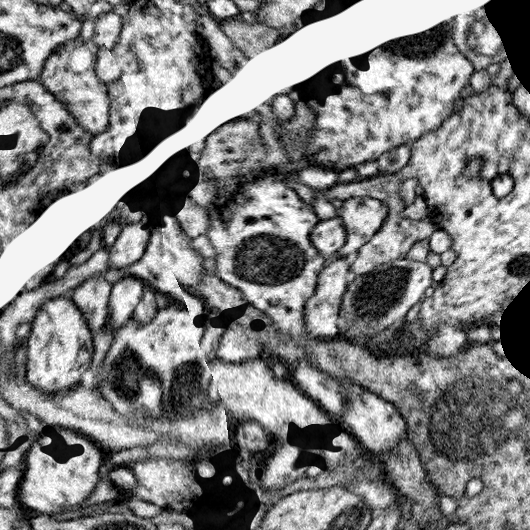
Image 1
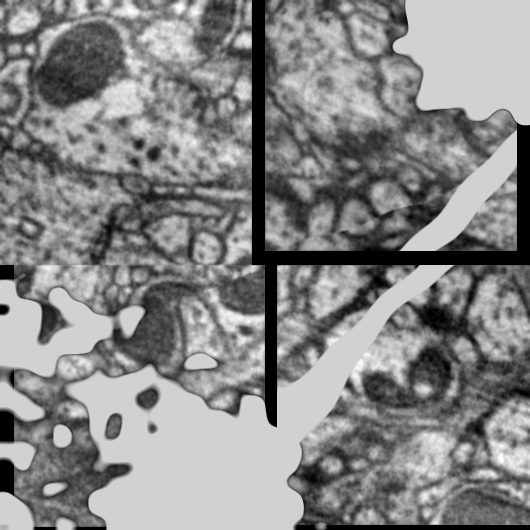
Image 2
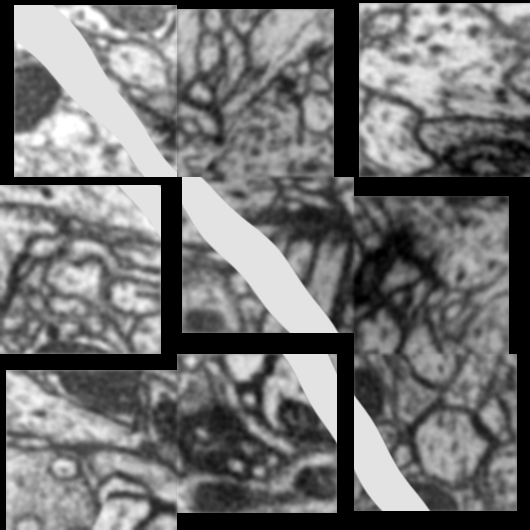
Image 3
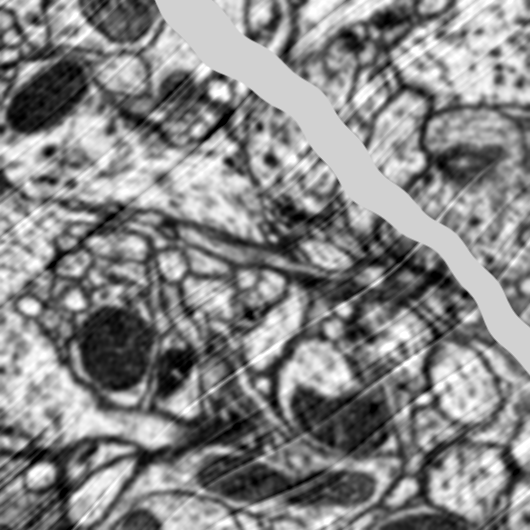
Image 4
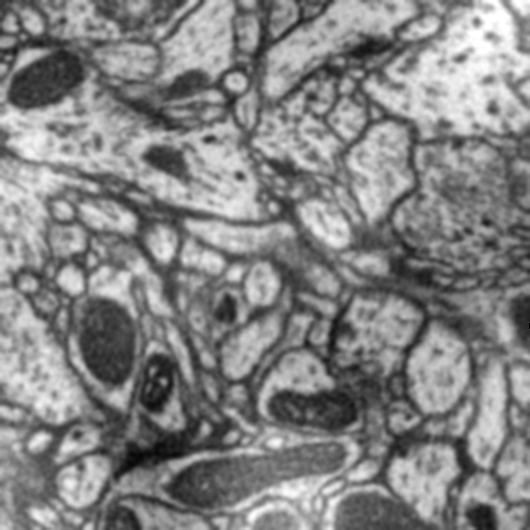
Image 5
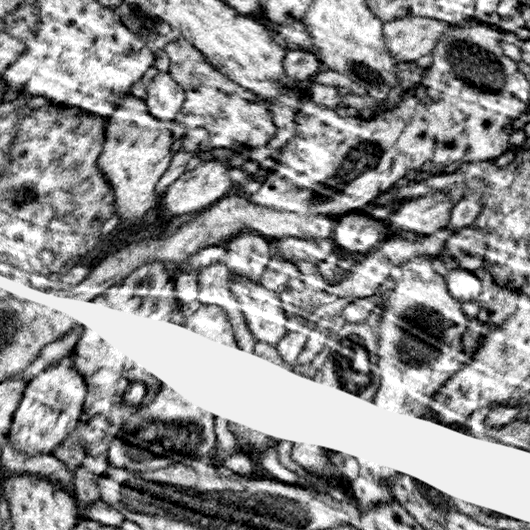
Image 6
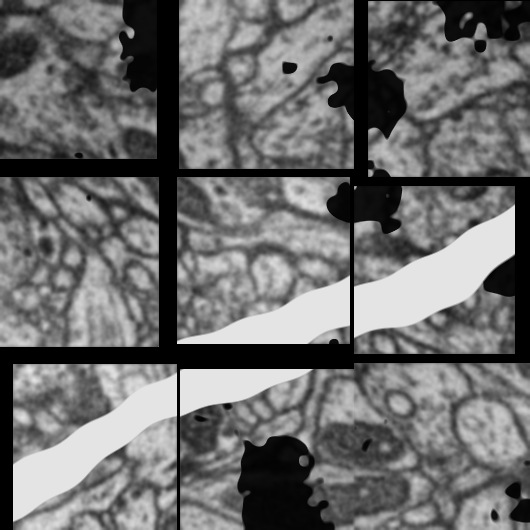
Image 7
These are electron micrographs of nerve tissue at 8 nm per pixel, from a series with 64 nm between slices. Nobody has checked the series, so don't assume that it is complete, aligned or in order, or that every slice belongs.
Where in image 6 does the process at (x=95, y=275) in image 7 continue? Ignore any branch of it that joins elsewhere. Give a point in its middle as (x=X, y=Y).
(x=421, y=346)

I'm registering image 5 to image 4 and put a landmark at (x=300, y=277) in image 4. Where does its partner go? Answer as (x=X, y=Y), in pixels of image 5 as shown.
(x=296, y=264)

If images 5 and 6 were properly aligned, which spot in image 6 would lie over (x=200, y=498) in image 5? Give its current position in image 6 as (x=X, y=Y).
(x=275, y=527)

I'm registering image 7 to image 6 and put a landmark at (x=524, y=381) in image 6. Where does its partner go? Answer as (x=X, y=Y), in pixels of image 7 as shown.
(x=27, y=385)

